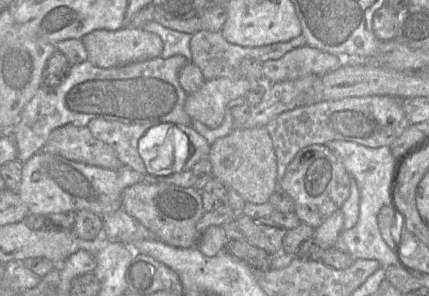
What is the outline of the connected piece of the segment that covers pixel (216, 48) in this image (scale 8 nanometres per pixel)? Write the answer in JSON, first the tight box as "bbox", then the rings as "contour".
{"bbox":[190,30,307,81],"contour":[[[206,30],[194,33],[190,41],[192,62],[200,68],[206,81],[217,78],[238,79],[242,76],[240,64],[244,58],[252,58],[263,63],[267,60],[277,60],[287,52],[303,46],[307,46],[303,35],[287,42],[279,42],[261,47],[243,47],[226,41],[221,31],[211,32]]]}

